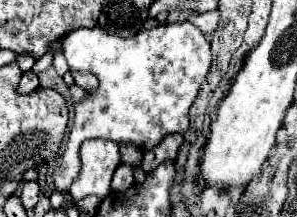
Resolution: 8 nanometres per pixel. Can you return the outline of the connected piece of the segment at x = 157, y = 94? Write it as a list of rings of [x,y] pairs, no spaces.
[[[165,22],[151,30],[141,30],[133,38],[111,36],[105,32],[105,28],[97,24],[93,28],[77,28],[77,32],[69,32],[69,36],[61,40],[61,46],[63,54],[67,54],[69,68],[79,72],[93,72],[99,80],[99,86],[95,90],[87,90],[87,96],[81,102],[73,104],[75,116],[69,140],[59,158],[61,164],[53,172],[53,184],[57,190],[61,192],[69,190],[71,182],[77,178],[79,146],[87,138],[125,142],[125,144],[135,144],[141,150],[149,150],[157,146],[167,134],[175,132],[183,134],[189,128],[189,108],[211,68],[211,46],[201,34],[201,30],[195,28],[191,22],[179,22],[179,24]]]

